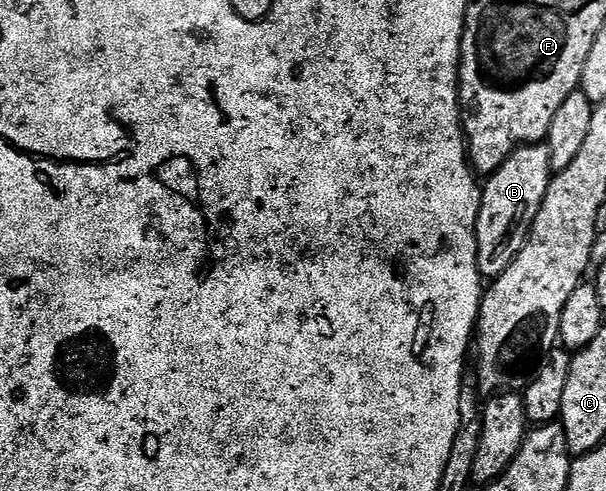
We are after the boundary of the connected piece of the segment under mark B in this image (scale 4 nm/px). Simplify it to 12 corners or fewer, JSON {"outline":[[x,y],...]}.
{"outline":[[516,148],[485,180],[474,234],[483,280],[524,249],[550,148]]}

